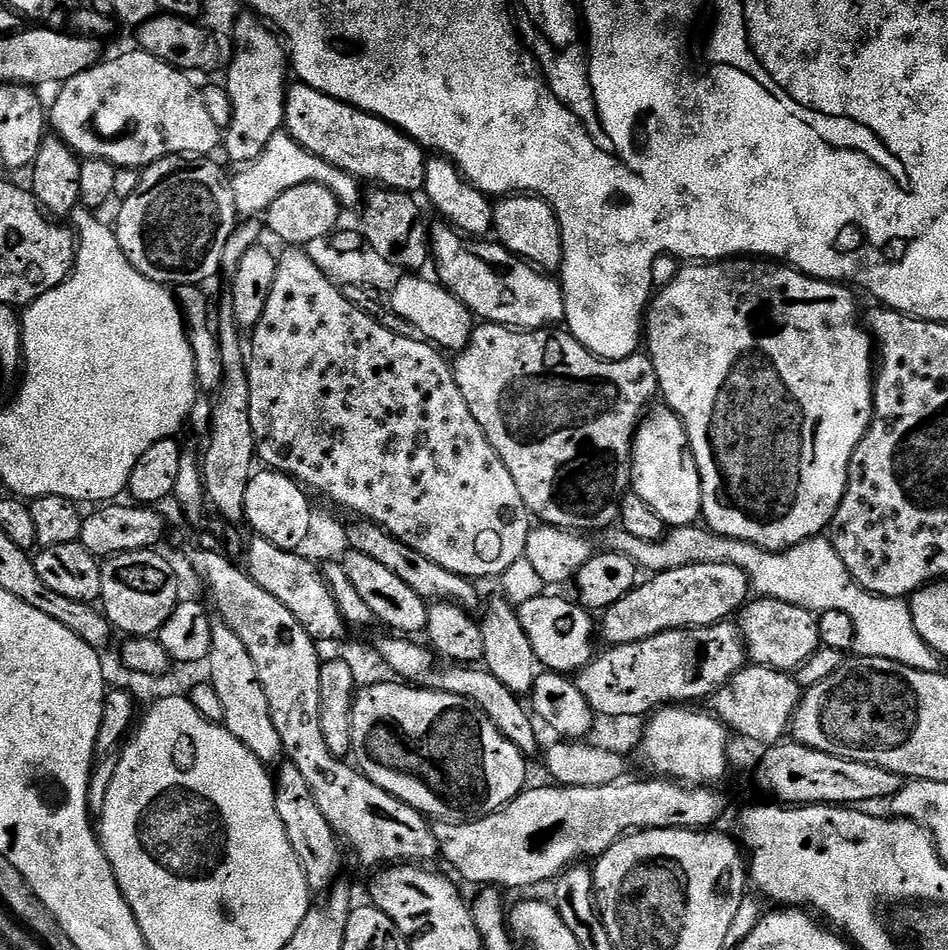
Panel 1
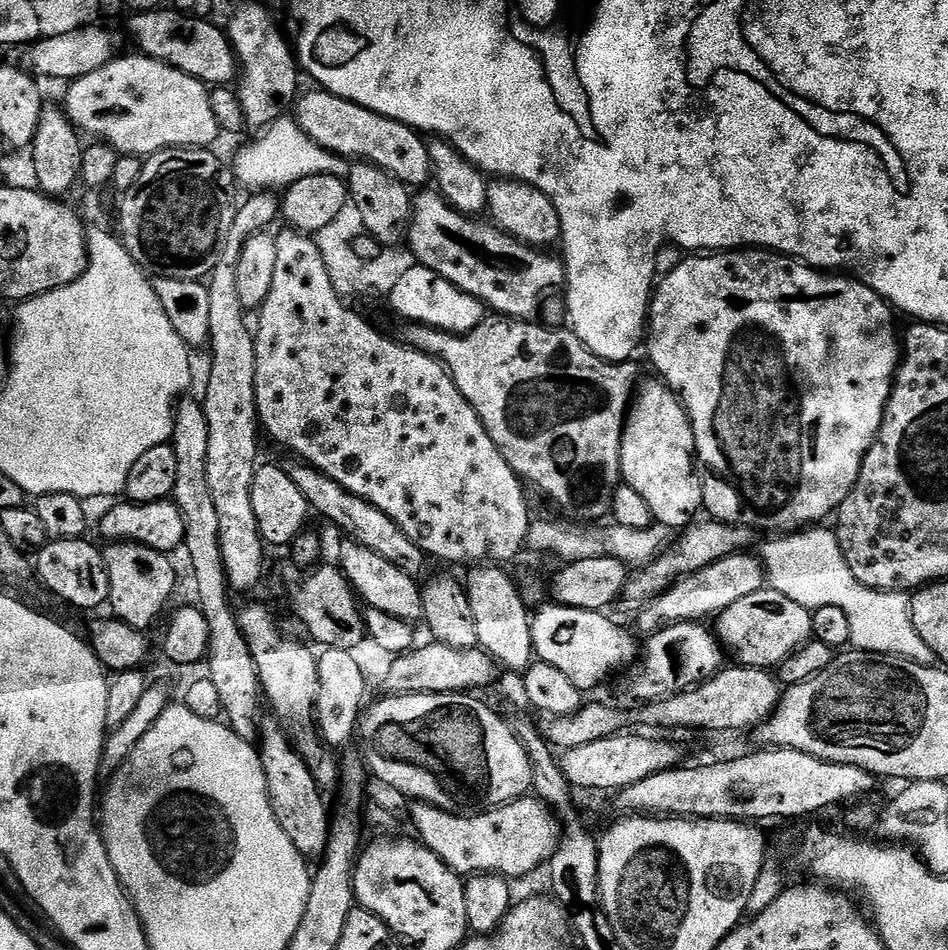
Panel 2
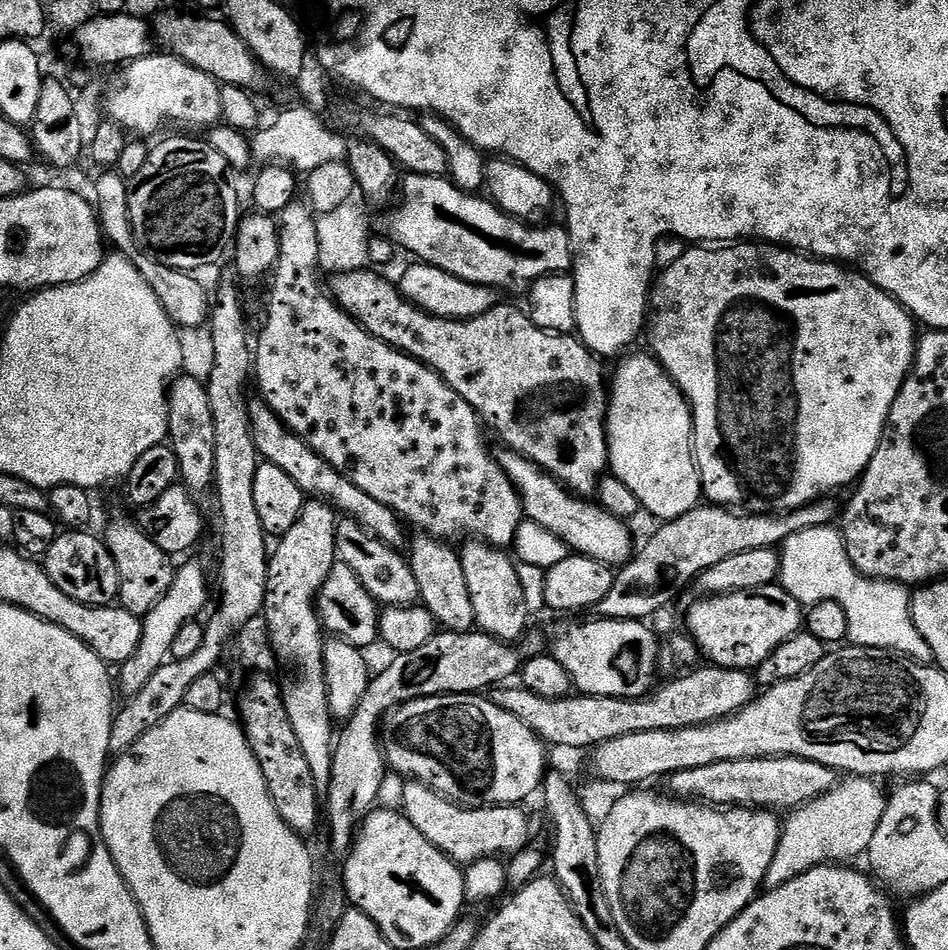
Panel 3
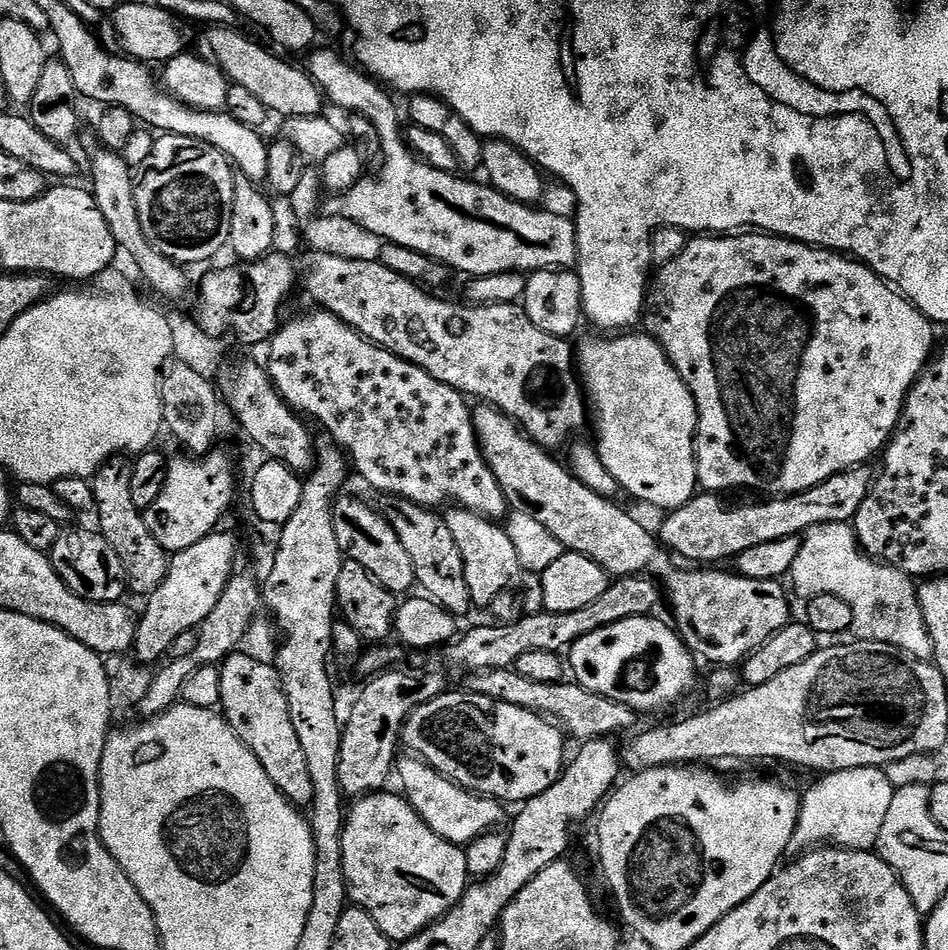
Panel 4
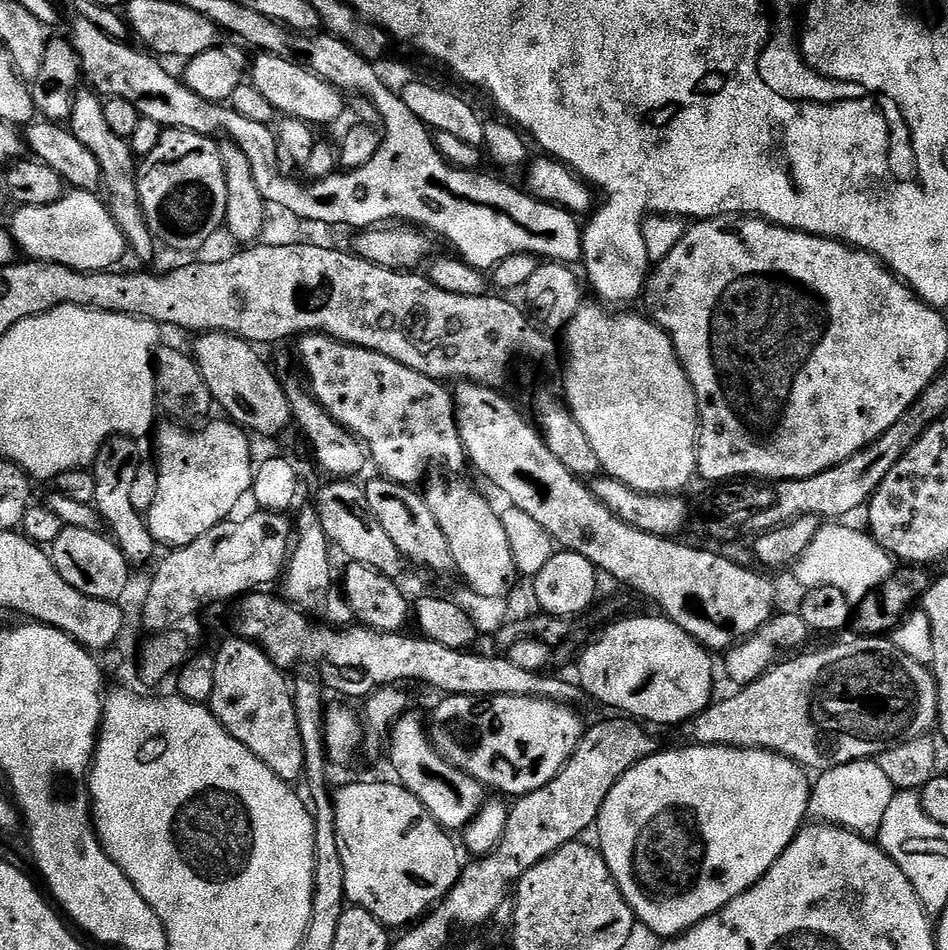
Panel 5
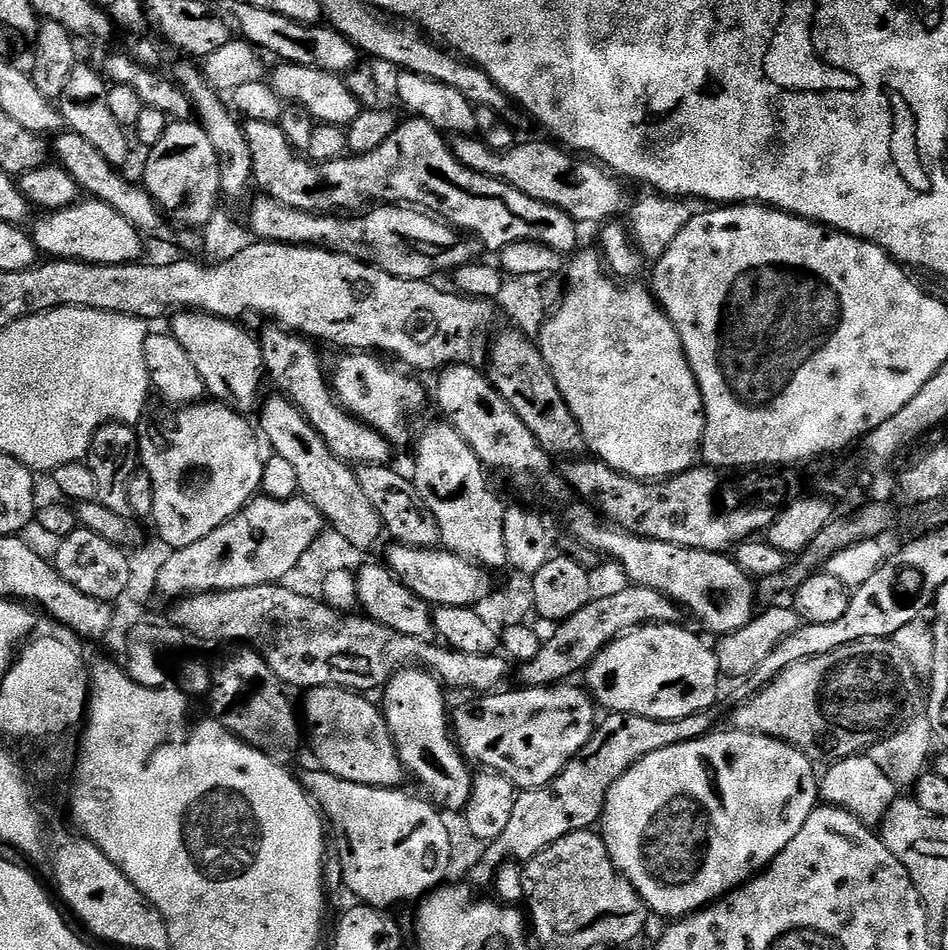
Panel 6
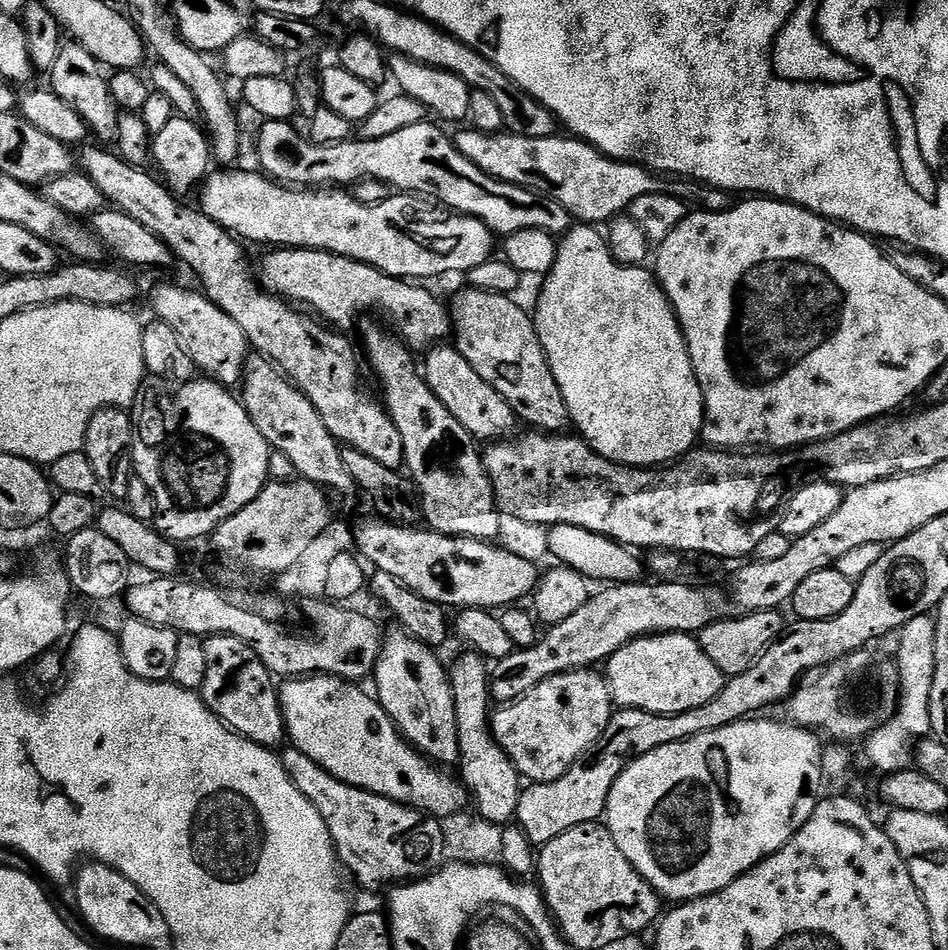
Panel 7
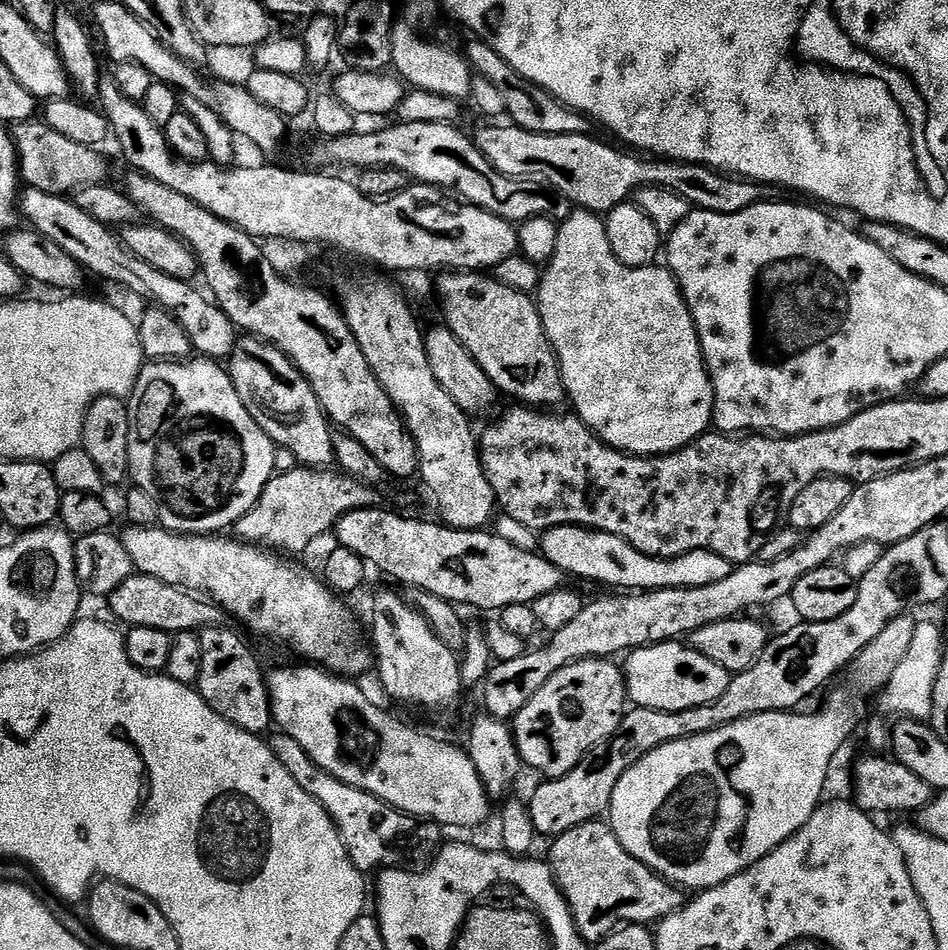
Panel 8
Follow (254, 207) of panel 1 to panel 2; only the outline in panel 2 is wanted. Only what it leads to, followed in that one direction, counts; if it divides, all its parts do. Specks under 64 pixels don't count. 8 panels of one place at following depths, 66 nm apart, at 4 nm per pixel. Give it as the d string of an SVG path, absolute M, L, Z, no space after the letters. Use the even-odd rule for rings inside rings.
M288 114L281 116L259 135L262 137L249 147L244 146L239 150L234 160L234 174L242 185L250 188L248 190L284 190L288 185L309 177L310 174L328 173L343 180L347 179L351 163L345 157L318 144L304 131L295 117L290 117Z

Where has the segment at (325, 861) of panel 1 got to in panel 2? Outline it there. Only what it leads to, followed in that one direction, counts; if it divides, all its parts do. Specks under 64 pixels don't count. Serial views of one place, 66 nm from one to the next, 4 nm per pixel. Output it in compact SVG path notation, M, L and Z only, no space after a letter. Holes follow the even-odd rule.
M264 718L260 721L258 733L258 751L262 770L266 774L266 786L270 794L270 802L274 810L274 818L278 818L278 826L286 830L286 838L294 842L294 846L305 858L323 857L328 841L328 825L330 808L324 805L325 793L314 782L314 774L310 774L310 766L300 757L295 744L287 730L275 718Z

